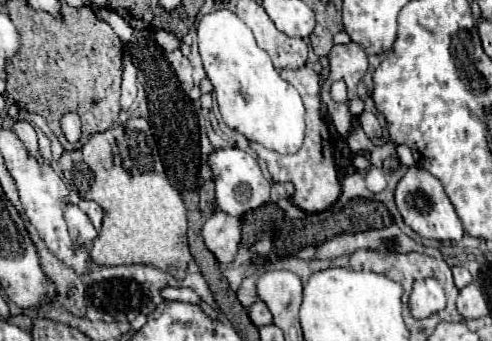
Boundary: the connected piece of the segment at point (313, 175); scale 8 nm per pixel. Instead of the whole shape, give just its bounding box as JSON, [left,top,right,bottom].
[250,65,341,213]

